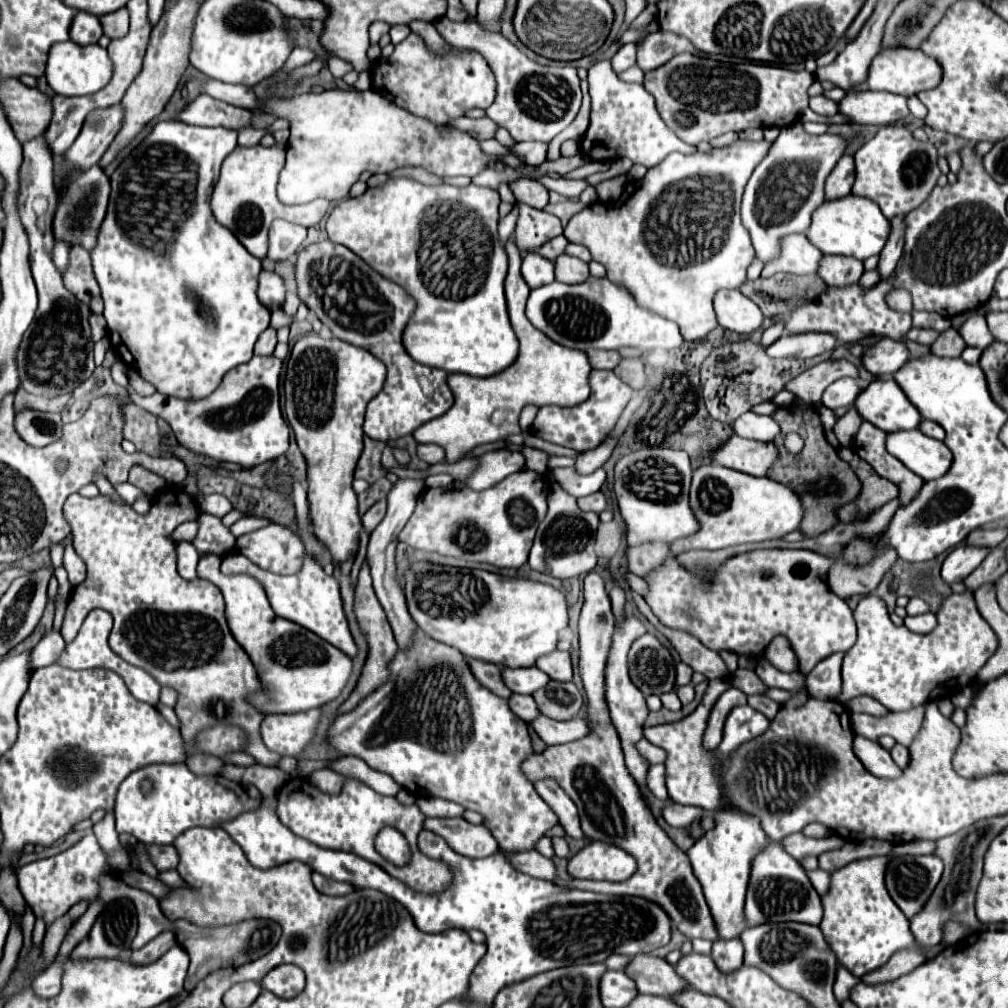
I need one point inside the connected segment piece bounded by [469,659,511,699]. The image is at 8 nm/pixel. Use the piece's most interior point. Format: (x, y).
(489, 675)

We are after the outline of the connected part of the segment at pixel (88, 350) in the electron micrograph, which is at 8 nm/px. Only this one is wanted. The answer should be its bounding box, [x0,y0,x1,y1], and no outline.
[17,137,95,399]

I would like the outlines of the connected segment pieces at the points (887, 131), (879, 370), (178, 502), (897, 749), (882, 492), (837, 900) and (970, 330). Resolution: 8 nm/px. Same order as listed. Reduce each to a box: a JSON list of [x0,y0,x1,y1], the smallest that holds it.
[[853,127,941,219],[861,337,909,377],[61,489,281,767],[891,743,909,767],[837,447,899,521],[819,857,915,977],[959,313,993,349]]

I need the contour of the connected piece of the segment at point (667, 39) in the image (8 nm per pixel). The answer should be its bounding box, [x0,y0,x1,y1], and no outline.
[637,31,697,71]

